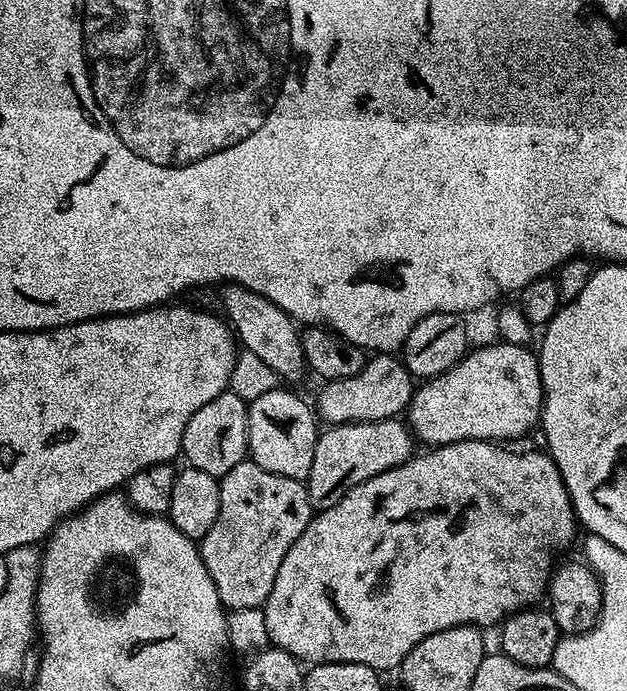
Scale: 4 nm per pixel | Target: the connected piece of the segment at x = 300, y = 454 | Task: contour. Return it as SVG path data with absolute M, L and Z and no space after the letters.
M278 386L258 394L248 404L248 456L262 470L304 482L310 474L310 462L314 462L318 417L309 401L307 404L284 388L287 387Z

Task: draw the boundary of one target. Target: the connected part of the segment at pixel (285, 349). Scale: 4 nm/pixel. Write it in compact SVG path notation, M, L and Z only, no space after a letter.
M225 283L219 292L220 304L225 312L223 315L243 351L262 358L262 362L266 362L266 366L270 366L270 370L274 370L281 381L302 379L304 372L306 373L306 361L297 321L262 294L254 294L254 290L241 284Z

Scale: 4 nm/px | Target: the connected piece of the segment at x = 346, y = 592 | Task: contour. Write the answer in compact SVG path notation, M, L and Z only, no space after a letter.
M463 440L462 442L454 442L453 444L441 444L433 447L431 450L424 450L424 453L413 455L412 459L407 460L405 464L394 466L390 470L386 470L382 474L378 474L374 478L370 478L366 482L362 482L358 486L354 486L334 506L327 508L325 512L316 512L313 515L311 522L306 526L306 530L302 530L302 534L298 538L298 542L294 542L294 546L290 546L290 550L286 554L286 558L282 558L282 566L278 566L278 574L274 578L274 590L270 590L268 601L264 603L264 621L266 622L266 630L268 631L269 641L275 647L286 650L297 660L307 662L309 665L315 666L318 664L361 664L362 666L370 666L377 670L383 668L399 669L400 663L406 658L406 654L410 654L410 650L414 650L414 646L418 646L418 642L422 642L430 634L438 634L447 628L456 628L460 624L474 624L477 626L485 626L484 624L496 624L508 619L514 612L520 611L537 603L536 600L545 595L548 591L548 579L552 576L554 567L554 559L552 555L555 552L560 552L572 539L576 536L576 528L578 529L578 521L576 511L572 508L572 499L566 490L566 486L562 482L562 474L558 470L558 466L552 461L552 457L547 451L540 452L507 452L507 447L501 446L496 442L487 440Z

